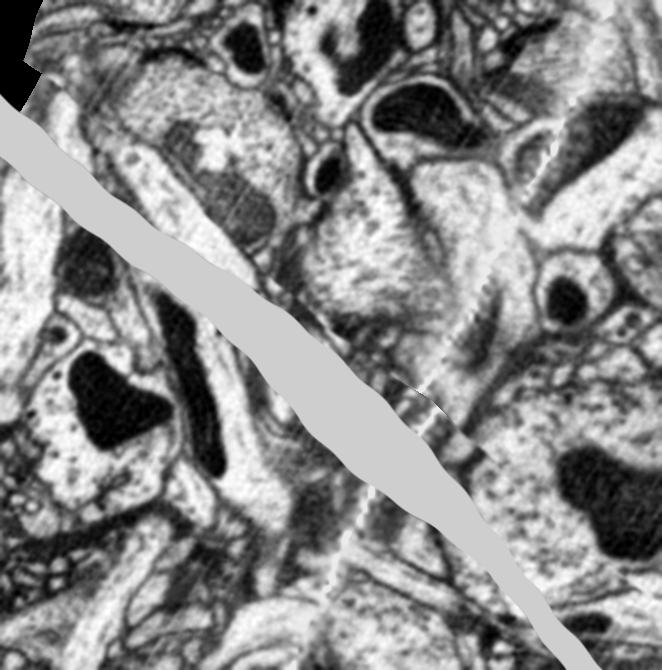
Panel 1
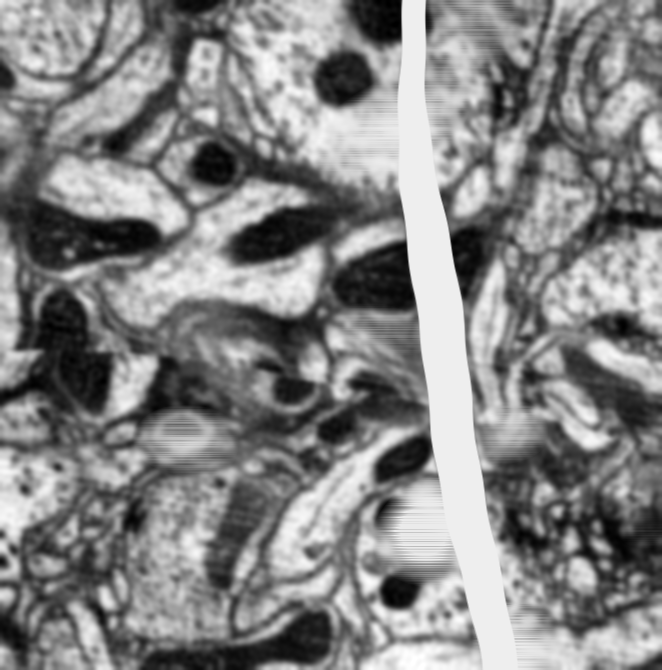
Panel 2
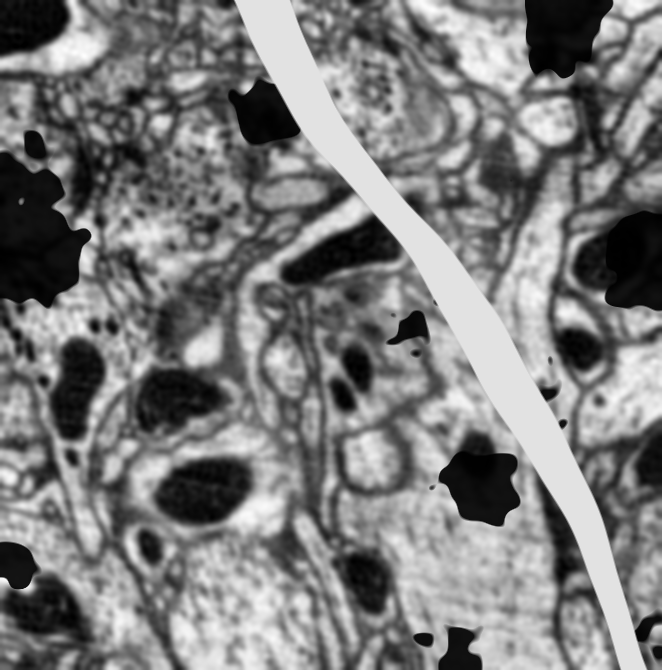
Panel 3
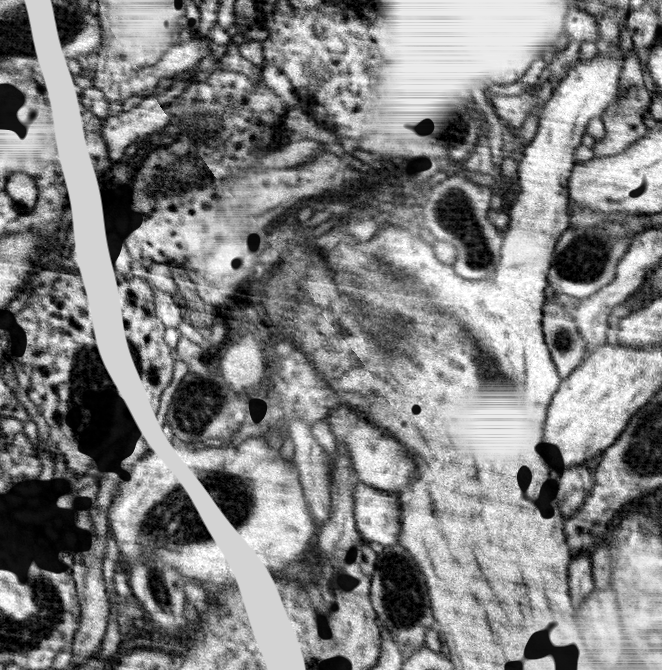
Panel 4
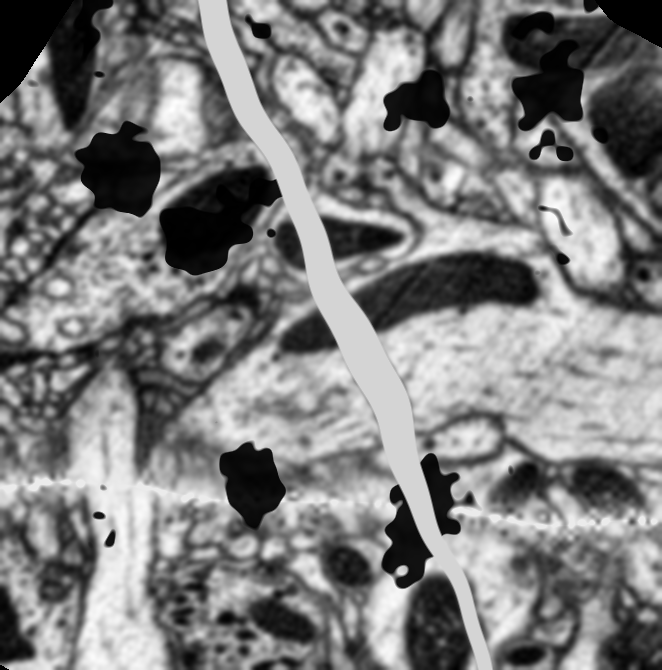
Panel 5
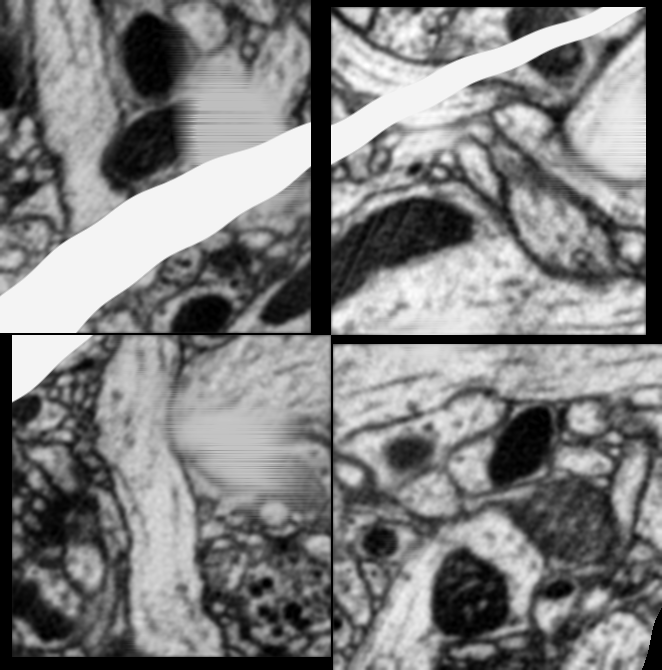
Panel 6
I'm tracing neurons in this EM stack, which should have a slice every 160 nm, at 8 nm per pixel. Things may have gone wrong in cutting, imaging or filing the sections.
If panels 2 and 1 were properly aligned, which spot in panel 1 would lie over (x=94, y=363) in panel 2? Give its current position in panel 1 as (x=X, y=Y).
(x=430, y=131)

